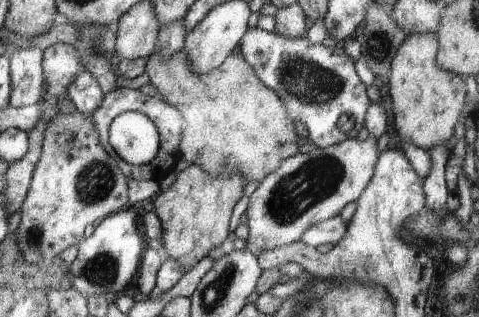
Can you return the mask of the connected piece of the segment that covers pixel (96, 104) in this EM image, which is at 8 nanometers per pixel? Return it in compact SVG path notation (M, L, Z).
M84 71L68 87L67 97L74 103L79 113L93 116L101 107L106 95L101 89L99 80L90 71Z

